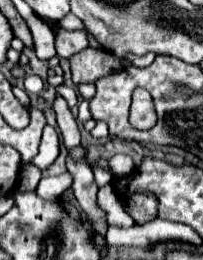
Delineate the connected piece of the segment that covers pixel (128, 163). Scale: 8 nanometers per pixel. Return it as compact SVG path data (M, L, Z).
M115 155L109 160L113 174L117 177L129 176L135 170L135 164L127 155Z

